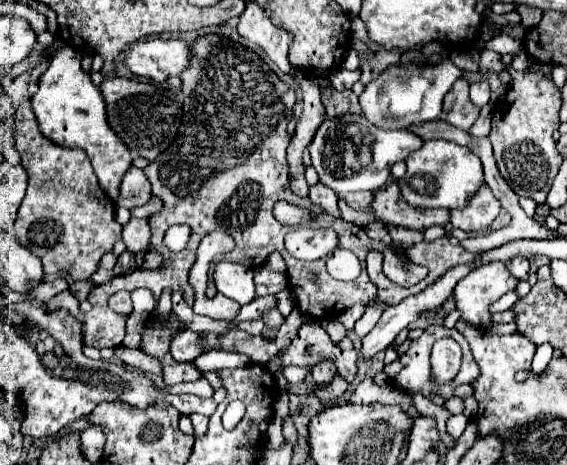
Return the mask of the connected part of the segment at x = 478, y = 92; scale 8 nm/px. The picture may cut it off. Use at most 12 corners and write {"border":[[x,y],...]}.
{"border":[[471,83],[471,103],[487,105],[489,85]]}

